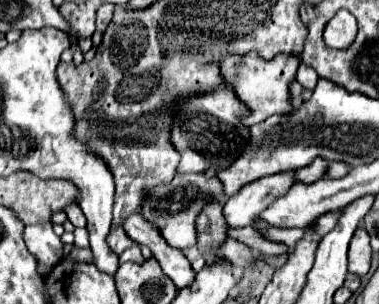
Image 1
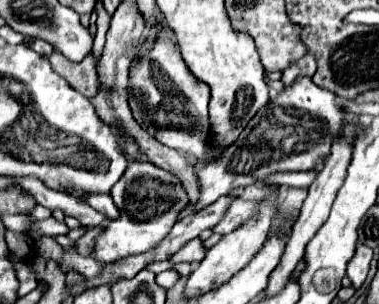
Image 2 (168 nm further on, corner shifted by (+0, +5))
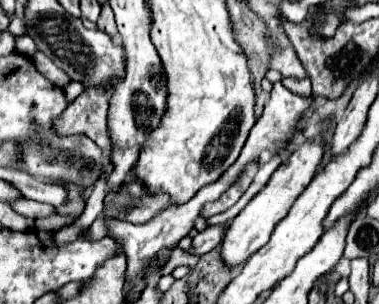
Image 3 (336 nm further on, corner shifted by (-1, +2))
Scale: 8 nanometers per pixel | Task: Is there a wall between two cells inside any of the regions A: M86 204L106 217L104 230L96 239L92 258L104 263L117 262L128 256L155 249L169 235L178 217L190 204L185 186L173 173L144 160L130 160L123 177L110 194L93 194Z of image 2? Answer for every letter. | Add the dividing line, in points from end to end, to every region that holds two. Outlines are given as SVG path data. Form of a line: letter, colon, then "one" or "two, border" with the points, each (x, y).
A: two, border (110, 193), (119, 213), (114, 219), (106, 221)

